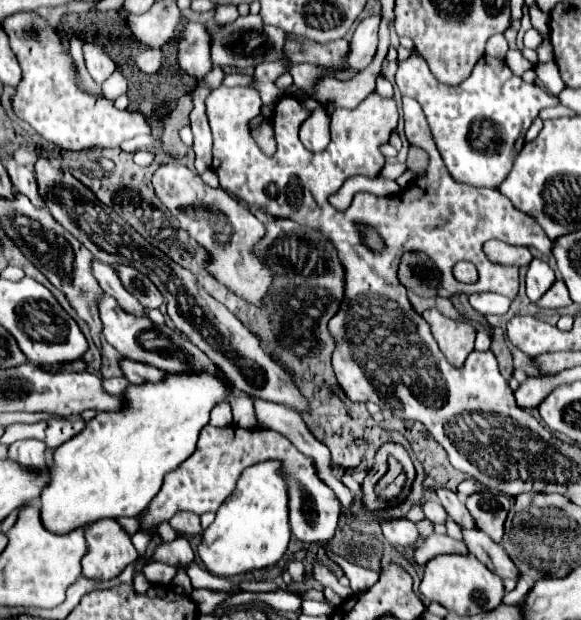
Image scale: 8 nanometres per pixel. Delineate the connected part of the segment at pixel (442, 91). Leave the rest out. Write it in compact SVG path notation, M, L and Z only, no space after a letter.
M411 50L411 56L399 62L397 86L403 96L411 96L421 104L451 176L457 182L487 188L497 188L507 178L519 154L515 148L521 148L521 144L517 144L517 140L507 142L507 134L525 138L525 132L537 118L539 110L559 104L557 96L549 94L545 88L539 92L539 88L533 88L535 84L527 84L515 76L503 60L489 56L483 56L475 64L465 82L459 86L447 86L431 74L421 54Z

